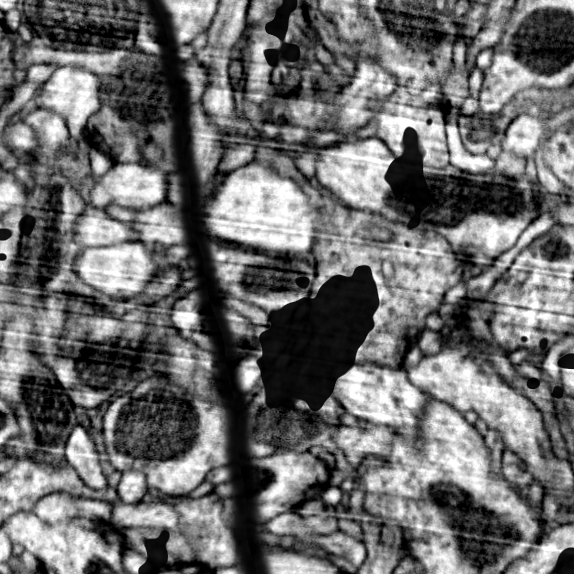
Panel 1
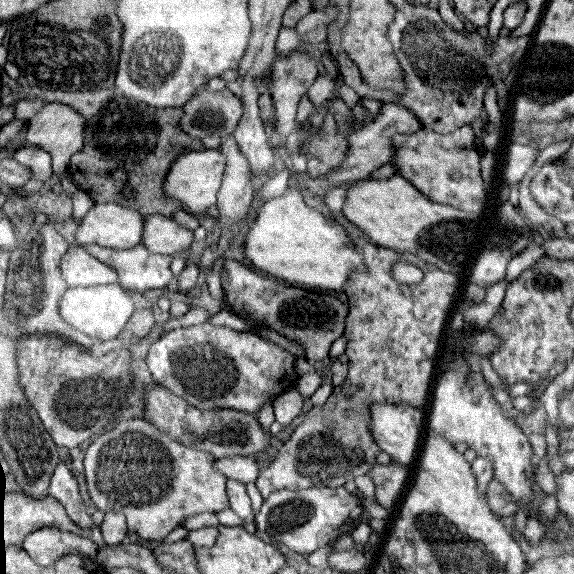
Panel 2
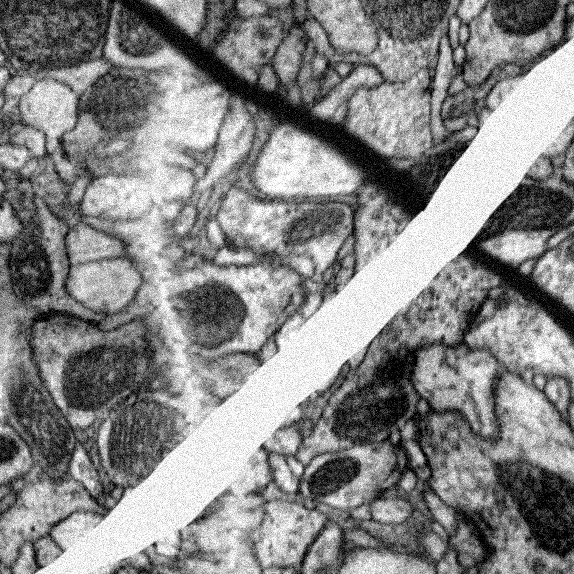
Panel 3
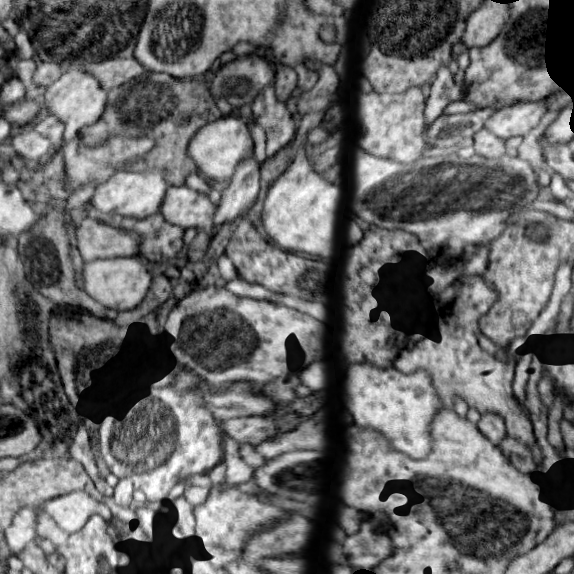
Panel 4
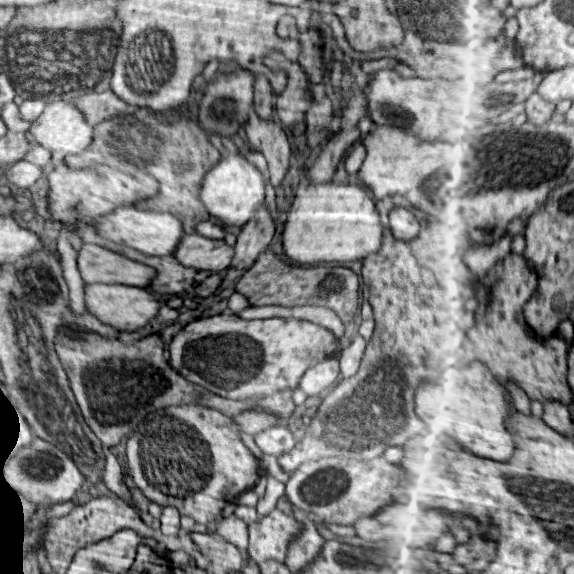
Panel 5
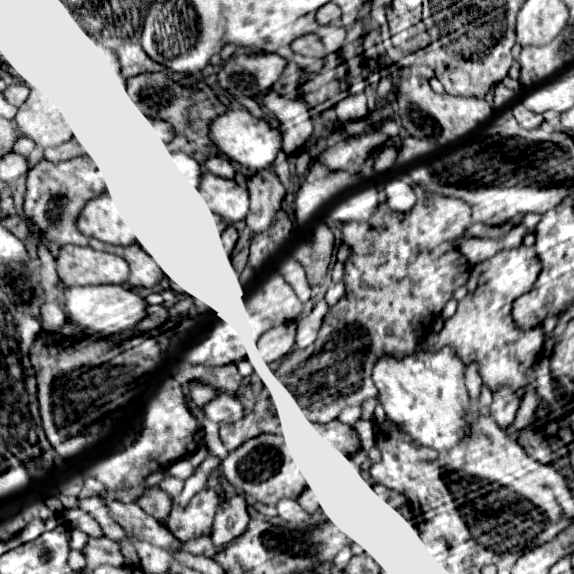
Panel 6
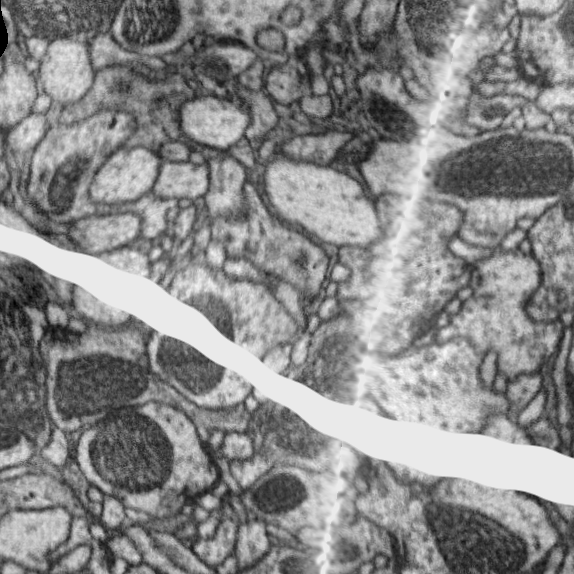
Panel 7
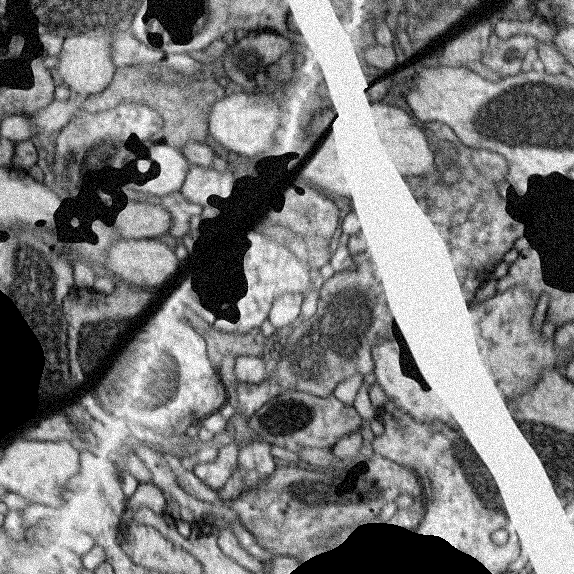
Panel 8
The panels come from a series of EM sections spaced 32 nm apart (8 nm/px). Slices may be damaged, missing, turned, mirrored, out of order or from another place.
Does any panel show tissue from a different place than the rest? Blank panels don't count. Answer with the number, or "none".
none

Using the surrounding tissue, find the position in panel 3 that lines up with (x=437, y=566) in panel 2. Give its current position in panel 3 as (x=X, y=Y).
(x=532, y=521)

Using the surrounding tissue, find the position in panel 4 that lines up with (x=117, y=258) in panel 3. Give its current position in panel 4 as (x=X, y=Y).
(x=126, y=256)

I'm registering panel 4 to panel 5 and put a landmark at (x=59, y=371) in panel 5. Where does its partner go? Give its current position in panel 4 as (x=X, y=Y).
(x=51, y=350)

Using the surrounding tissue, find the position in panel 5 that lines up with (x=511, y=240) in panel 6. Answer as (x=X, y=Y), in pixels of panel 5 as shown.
(x=504, y=248)

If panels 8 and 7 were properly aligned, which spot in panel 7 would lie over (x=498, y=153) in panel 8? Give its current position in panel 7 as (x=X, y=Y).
(x=453, y=205)

